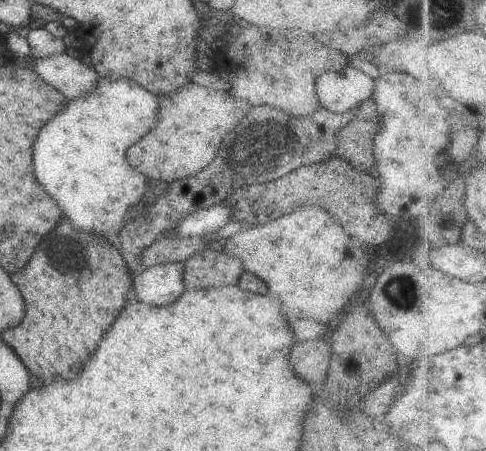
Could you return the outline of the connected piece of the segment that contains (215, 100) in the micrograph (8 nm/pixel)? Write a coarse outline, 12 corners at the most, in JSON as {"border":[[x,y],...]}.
{"border":[[187,84],[127,148],[167,183],[205,168],[251,105]]}

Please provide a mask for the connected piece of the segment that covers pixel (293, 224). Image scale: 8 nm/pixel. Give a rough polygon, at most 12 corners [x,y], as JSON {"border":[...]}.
{"border":[[302,205],[219,242],[285,314],[331,325],[361,243]]}

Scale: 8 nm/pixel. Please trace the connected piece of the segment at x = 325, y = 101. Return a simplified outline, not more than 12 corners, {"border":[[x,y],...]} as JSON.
{"border":[[348,66],[314,80],[319,107],[339,114],[369,98],[374,82]]}

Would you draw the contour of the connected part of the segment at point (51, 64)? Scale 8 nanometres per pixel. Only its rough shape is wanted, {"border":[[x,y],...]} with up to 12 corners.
{"border":[[65,52],[27,58],[41,80],[68,99],[83,97],[100,76]]}

